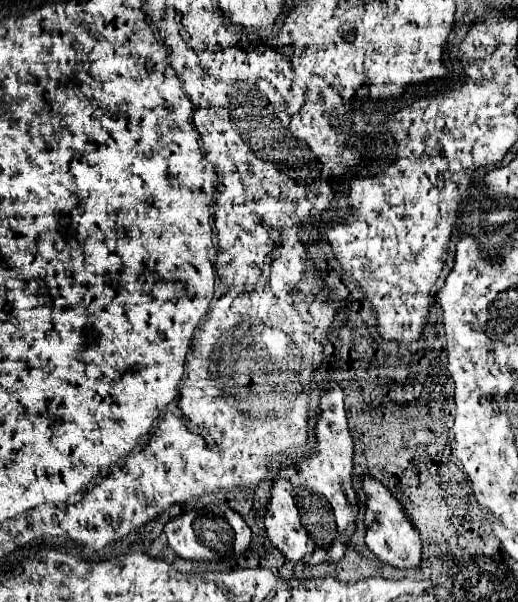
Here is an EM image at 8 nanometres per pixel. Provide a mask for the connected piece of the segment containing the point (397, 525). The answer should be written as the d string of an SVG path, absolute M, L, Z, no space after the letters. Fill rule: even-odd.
M365 477L363 491L367 493L367 513L365 513L365 543L383 561L395 569L417 569L421 565L421 541L419 531L405 517L401 503L391 495L391 491L377 479Z

